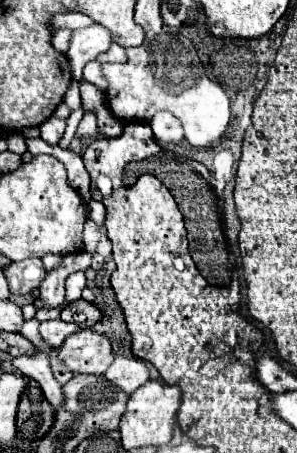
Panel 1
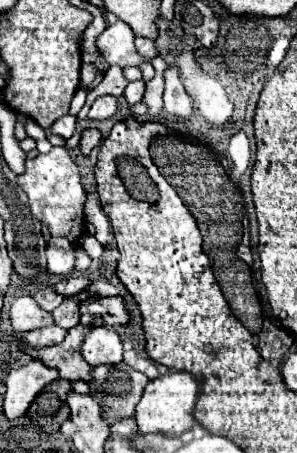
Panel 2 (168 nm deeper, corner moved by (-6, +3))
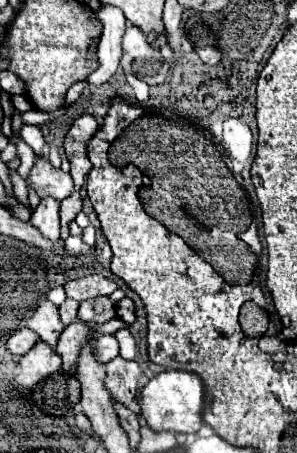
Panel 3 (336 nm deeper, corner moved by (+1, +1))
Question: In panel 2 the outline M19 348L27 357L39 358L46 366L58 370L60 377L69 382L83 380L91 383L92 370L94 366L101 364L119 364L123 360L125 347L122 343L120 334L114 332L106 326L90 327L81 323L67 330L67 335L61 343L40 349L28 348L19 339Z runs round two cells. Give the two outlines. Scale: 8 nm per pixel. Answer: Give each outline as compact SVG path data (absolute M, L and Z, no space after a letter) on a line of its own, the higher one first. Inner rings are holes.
M76 324L67 330L67 335L61 343L40 349L28 348L19 339L19 348L27 357L39 358L46 366L58 370L60 377L69 382L83 380L91 383L93 366L88 364L81 354L81 347L87 333L92 327Z
M106 326L92 327L81 347L81 354L91 366L119 364L125 347L120 334Z

